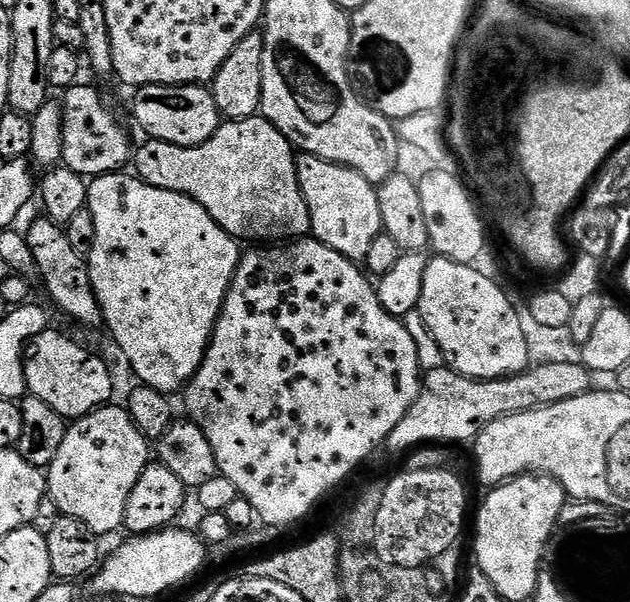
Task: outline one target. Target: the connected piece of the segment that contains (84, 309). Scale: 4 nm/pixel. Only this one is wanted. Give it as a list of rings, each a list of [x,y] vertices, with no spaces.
[[[40,216],[31,227],[25,230],[29,249],[36,261],[38,277],[43,278],[43,286],[55,306],[67,318],[72,318],[79,326],[87,330],[104,329],[103,313],[91,283],[91,267],[84,255],[78,254],[69,244],[66,229],[60,223]]]

